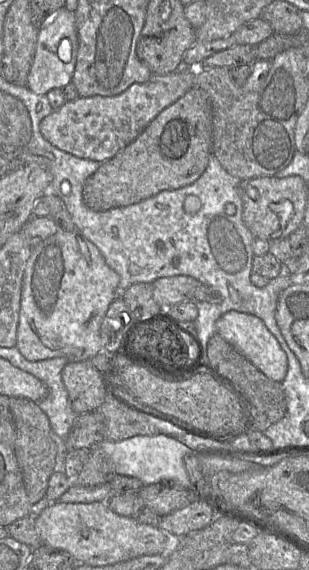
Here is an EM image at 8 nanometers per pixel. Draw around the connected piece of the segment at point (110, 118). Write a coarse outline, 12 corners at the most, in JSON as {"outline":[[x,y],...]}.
{"outline":[[198,67],[116,96],[79,97],[41,120],[49,143],[105,162],[195,87]]}

